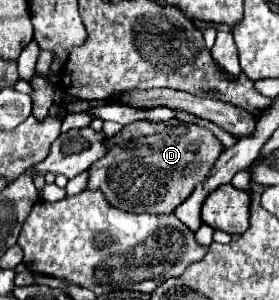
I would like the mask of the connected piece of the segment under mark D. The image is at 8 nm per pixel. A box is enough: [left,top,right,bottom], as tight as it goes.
[88,119,224,215]

